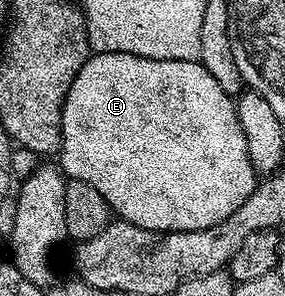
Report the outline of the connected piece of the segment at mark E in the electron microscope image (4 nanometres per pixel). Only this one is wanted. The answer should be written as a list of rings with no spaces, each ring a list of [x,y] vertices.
[[[99,50],[88,56],[77,78],[73,78],[73,86],[69,86],[69,94],[63,107],[63,147],[57,153],[57,160],[70,179],[92,184],[118,219],[158,232],[205,230],[205,226],[217,226],[217,222],[225,222],[225,218],[229,218],[229,214],[233,214],[233,210],[237,210],[237,206],[241,206],[241,202],[245,202],[245,198],[253,194],[257,183],[257,173],[253,162],[249,160],[249,146],[245,146],[245,133],[241,131],[235,105],[233,97],[225,94],[221,86],[217,86],[213,74],[209,74],[209,70],[205,70],[205,66],[198,60],[158,60],[141,58],[138,54],[128,52]]]

